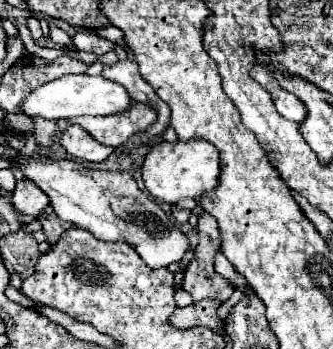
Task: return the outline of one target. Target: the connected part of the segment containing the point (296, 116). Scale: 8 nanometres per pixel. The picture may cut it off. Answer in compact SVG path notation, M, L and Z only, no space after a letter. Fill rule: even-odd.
M256 63L256 65L252 67L252 71L250 71L250 77L252 77L256 83L260 83L260 85L270 93L276 111L278 111L284 119L302 123L302 115L306 115L306 107L302 105L302 101L298 101L292 93L286 93L286 91L274 81L274 77L270 77L270 73L266 73L266 69L262 69L262 65Z

